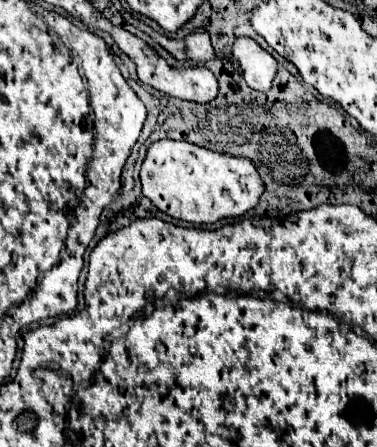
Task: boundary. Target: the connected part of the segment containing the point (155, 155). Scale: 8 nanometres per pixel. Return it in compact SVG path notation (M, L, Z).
M158 140L154 142L140 170L142 194L164 214L190 224L212 224L222 218L236 218L252 210L264 184L254 164L244 156L224 156L184 140Z

